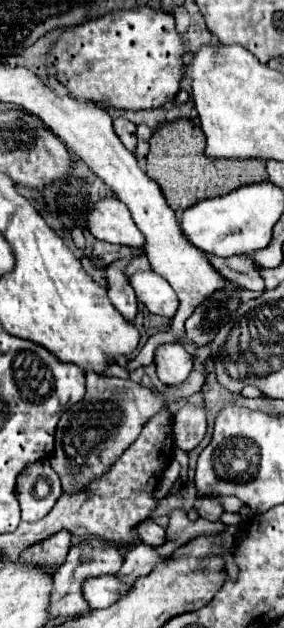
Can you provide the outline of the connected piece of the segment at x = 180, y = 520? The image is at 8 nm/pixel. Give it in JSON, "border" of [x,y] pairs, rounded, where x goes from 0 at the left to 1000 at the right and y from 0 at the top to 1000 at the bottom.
{"border":[[[613,811],[613,814],[599,814],[595,833],[585,841],[585,865],[570,871],[556,871],[549,877],[563,884],[606,884],[620,877],[620,871],[655,868],[669,858],[683,858],[697,852],[761,852],[761,849],[782,849],[789,842],[796,842],[796,836],[782,830],[761,830],[761,833],[683,830],[676,833],[641,811]]]}

